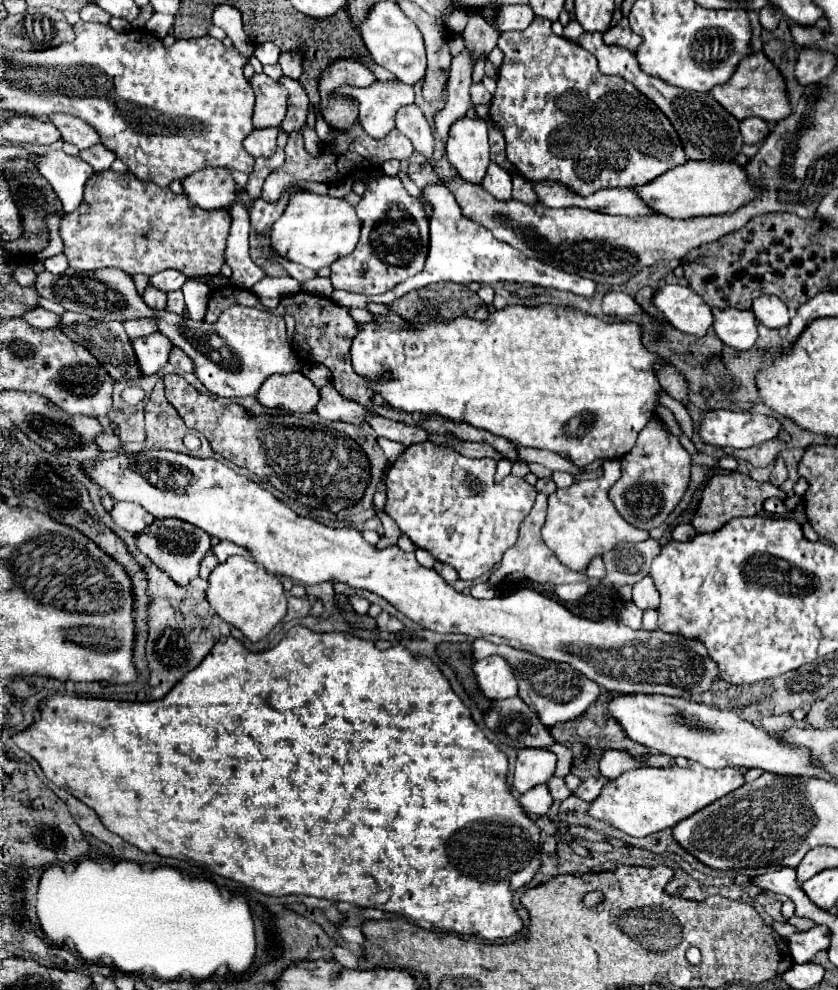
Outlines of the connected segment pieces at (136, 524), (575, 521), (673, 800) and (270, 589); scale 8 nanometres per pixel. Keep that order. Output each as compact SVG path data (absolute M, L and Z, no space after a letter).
M114 502L114 508L110 510L112 520L128 530L128 532L142 532L144 526L152 524L152 520L156 520L154 516L148 516L148 512L144 512L138 504L128 504L128 502Z
M606 460L602 470L604 474L600 478L574 482L570 488L558 488L548 496L548 516L542 526L542 538L558 560L576 572L584 572L594 556L608 552L622 540L640 542L648 538L646 530L624 522L608 500L608 488L620 478L620 460Z
M696 762L690 768L634 768L614 780L608 780L598 798L592 800L588 816L604 820L628 836L642 838L656 830L672 828L672 824L678 824L680 820L684 820L684 816L692 816L692 812L698 812L700 808L740 788L742 784L744 776L736 768L710 770Z
M230 556L210 572L206 600L224 622L238 628L252 642L262 640L286 614L286 594L280 580L244 556Z

